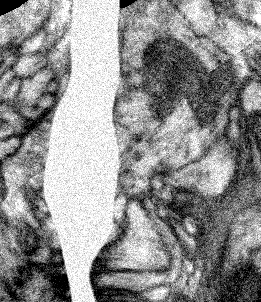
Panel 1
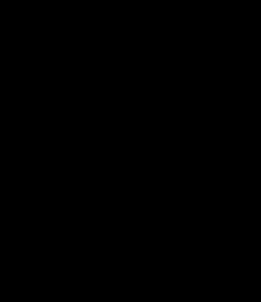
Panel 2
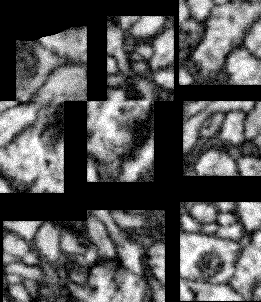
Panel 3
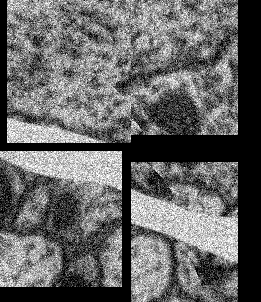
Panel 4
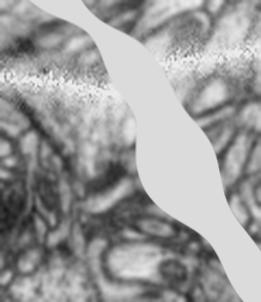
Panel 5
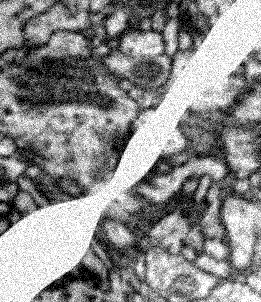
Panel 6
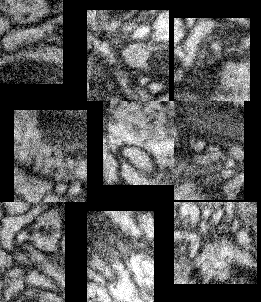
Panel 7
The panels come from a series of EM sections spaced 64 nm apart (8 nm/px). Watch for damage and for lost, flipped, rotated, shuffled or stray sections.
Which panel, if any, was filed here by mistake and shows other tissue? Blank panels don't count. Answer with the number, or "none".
4

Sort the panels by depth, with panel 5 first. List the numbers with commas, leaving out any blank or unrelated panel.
5, 3, 6, 7, 1

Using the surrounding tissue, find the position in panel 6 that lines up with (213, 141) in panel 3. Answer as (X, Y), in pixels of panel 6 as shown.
(181, 205)

